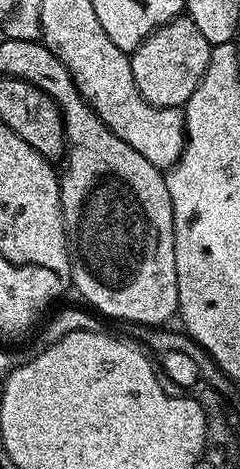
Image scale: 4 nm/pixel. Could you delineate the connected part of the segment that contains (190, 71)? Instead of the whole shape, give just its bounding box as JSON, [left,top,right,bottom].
[129,17,213,108]

